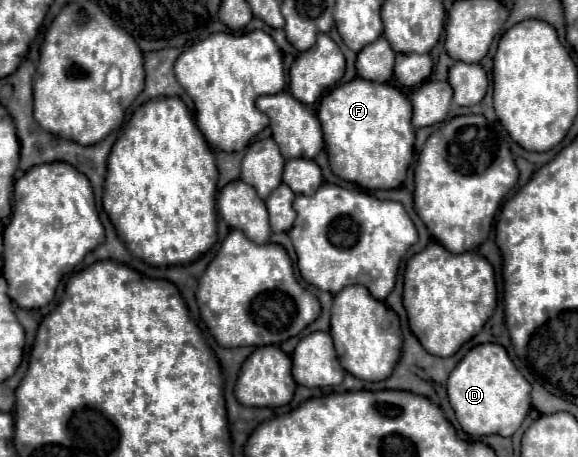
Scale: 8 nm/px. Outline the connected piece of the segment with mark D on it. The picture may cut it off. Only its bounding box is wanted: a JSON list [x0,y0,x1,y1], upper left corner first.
[448,345,530,437]

